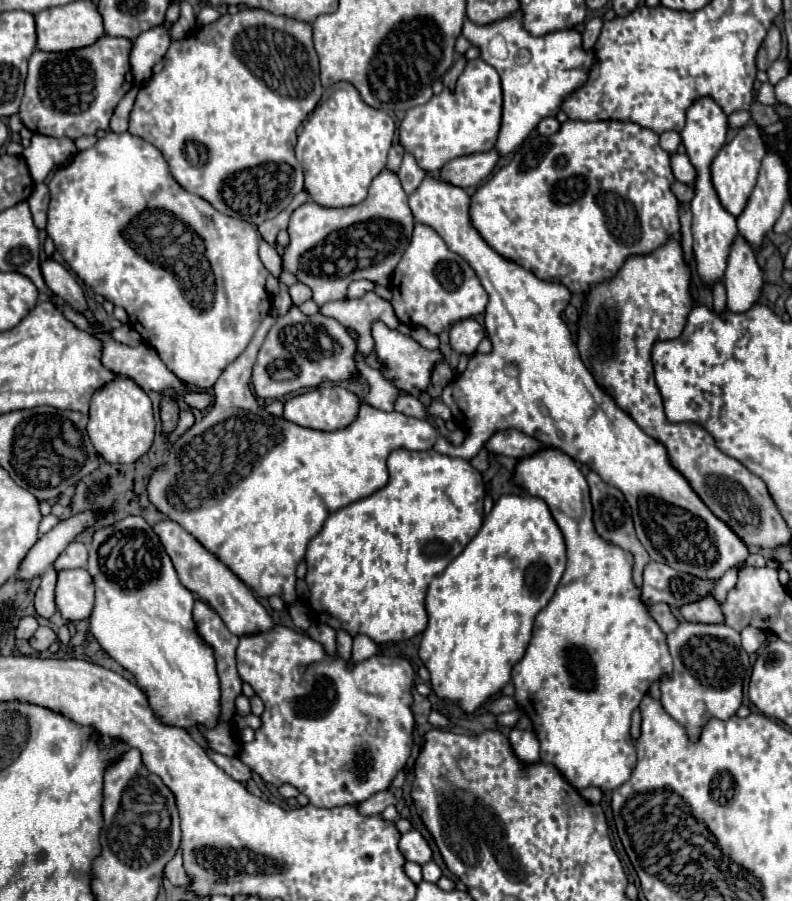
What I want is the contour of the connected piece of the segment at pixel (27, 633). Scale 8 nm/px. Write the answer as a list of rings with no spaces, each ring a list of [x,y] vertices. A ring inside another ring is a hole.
[[[32,616],[22,618],[20,624],[18,624],[18,628],[16,628],[16,638],[18,638],[18,640],[30,640],[32,634],[36,632],[36,628],[38,628],[36,618],[32,618]]]

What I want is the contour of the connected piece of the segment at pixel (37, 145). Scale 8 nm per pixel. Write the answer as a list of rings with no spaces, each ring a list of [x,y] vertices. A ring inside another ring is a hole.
[[[34,134],[30,146],[22,152],[36,184],[42,184],[60,164],[70,162],[72,154],[76,154],[76,146],[70,138],[48,138],[42,134]]]

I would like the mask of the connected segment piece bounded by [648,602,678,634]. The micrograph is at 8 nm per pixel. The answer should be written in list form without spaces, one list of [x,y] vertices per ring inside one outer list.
[[[658,602],[656,606],[648,606],[648,612],[652,614],[652,618],[656,620],[656,624],[668,634],[678,626],[678,618],[672,614],[670,606],[664,606],[662,602]]]

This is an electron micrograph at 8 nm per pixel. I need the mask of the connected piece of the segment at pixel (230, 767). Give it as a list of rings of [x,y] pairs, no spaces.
[[[208,748],[206,752],[208,752],[210,760],[214,760],[214,764],[218,764],[218,766],[220,766],[228,776],[232,776],[234,780],[238,780],[238,782],[246,782],[246,780],[250,780],[250,776],[252,776],[252,768],[246,766],[244,762],[240,762],[238,758],[228,758],[228,756],[224,756],[224,754],[214,752],[212,748]]]

